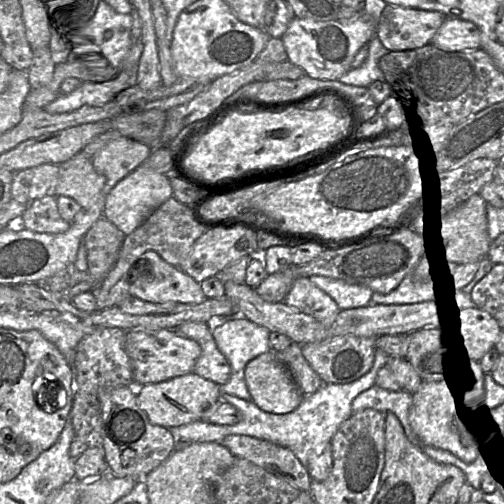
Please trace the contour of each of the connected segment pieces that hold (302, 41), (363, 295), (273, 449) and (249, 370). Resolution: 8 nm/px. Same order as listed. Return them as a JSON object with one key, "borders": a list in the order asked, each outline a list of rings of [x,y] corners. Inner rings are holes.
{"borders":[[[[361,16],[352,22],[342,20],[316,21],[294,17],[280,38],[284,44],[289,62],[300,67],[305,75],[319,80],[339,80],[351,69],[357,52],[376,36],[376,24],[368,16]]],[[[312,275],[309,278],[334,300],[340,311],[368,306],[373,294],[368,288],[351,285],[341,280],[321,275]]],[[[247,435],[226,436],[221,444],[234,457],[250,461],[300,492],[310,490],[309,471],[290,449]]],[[[269,350],[250,360],[244,370],[252,401],[263,411],[286,414],[295,410],[305,395],[289,369]]]]}

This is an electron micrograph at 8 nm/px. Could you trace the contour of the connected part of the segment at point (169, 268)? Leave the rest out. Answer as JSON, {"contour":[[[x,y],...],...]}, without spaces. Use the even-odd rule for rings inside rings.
{"contour":[[[152,250],[144,252],[132,265],[128,283],[130,295],[145,302],[199,304],[207,299],[198,282],[180,268],[165,262]]]}

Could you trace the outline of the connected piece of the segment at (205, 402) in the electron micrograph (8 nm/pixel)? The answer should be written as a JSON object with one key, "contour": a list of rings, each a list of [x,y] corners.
{"contour":[[[195,373],[177,376],[169,380],[145,384],[135,388],[139,407],[150,422],[167,429],[203,420],[204,413],[220,401],[220,386]]]}

